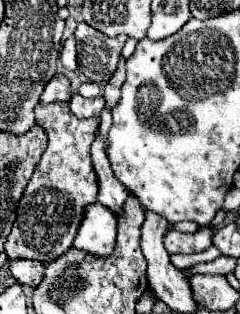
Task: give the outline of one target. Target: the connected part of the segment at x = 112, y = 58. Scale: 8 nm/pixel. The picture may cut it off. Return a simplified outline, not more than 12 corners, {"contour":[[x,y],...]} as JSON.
{"contour":[[87,23],[75,29],[77,63],[89,81],[109,81],[127,35]]}

